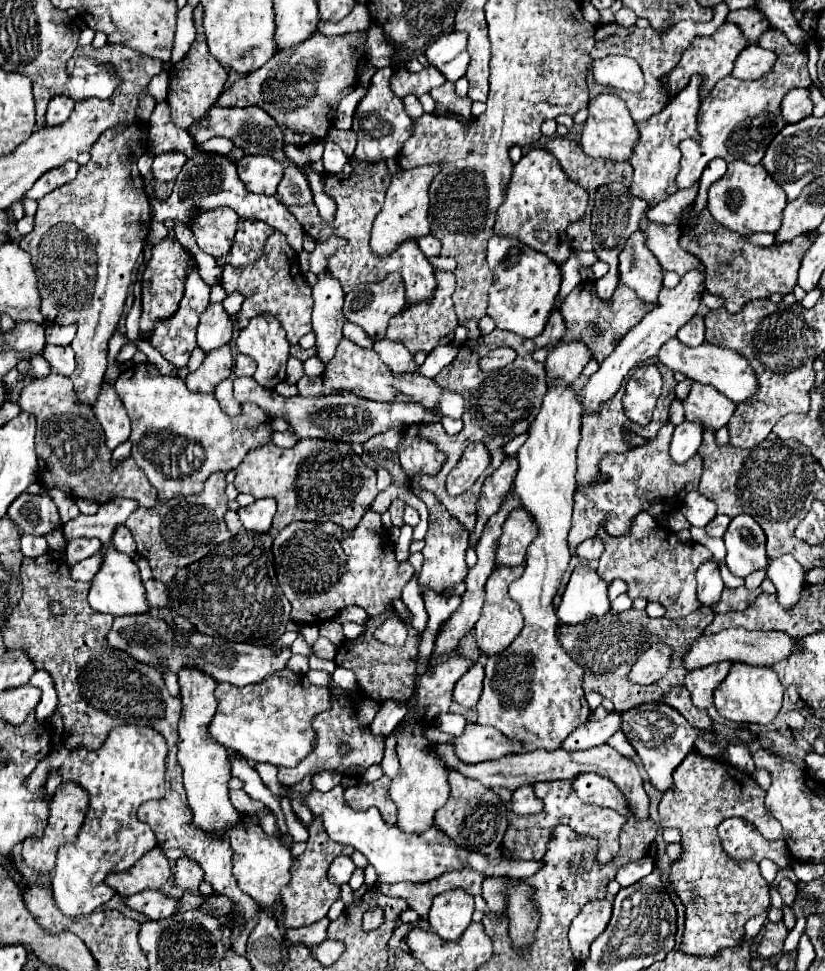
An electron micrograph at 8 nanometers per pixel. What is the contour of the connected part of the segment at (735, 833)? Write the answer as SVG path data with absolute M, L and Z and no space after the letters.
M727 818L717 828L723 850L731 860L753 860L761 862L763 858L773 860L779 868L789 864L787 844L765 840L749 822L739 818Z

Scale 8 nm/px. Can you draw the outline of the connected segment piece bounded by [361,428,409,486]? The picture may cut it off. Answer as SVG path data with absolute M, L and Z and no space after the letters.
M393 428L393 430L387 430L383 434L373 436L371 440L367 440L363 444L361 460L373 470L387 468L391 478L393 478L393 484L403 486L409 478L399 464L399 452L397 452L399 440L401 440L401 430L399 428Z

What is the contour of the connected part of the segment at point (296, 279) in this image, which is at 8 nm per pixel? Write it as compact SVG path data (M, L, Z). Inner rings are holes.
M275 230L265 244L263 256L245 268L235 268L235 266L223 266L223 276L221 276L221 286L225 288L227 294L239 292L243 294L243 304L241 310L237 312L237 326L245 328L247 322L257 316L259 312L269 312L273 314L281 326L287 332L287 340L299 342L303 334L312 330L311 313L313 307L311 286L307 284L305 276L299 270L299 260L297 252L287 244L287 238Z

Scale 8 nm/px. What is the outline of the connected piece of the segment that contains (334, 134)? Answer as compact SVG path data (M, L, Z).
M331 128L327 132L327 142L335 142L341 146L343 152L353 152L357 146L357 136L353 134L353 130L339 130L339 128Z

